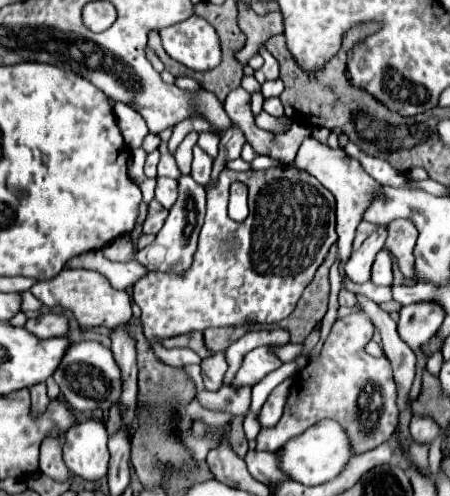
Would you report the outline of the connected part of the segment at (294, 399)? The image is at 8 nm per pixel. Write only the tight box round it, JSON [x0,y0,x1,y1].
[255,313,399,455]

